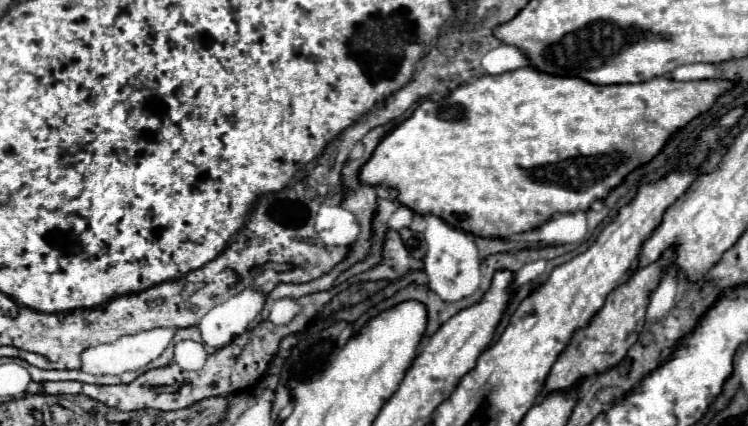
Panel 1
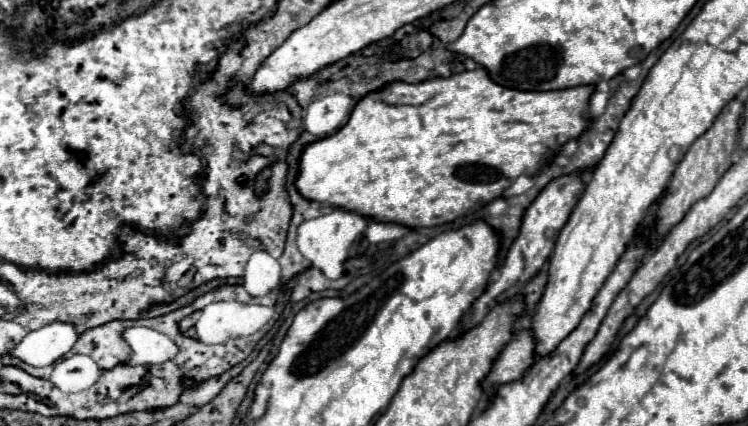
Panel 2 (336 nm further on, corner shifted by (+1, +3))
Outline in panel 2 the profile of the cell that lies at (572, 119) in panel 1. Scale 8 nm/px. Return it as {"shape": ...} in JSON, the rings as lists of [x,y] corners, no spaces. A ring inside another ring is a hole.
{"shape":[[[475,68],[473,72],[461,72],[461,74],[451,74],[447,78],[431,78],[419,84],[407,84],[407,82],[393,82],[387,84],[379,92],[367,94],[351,112],[349,122],[337,130],[333,136],[327,136],[323,140],[317,140],[309,144],[301,156],[299,164],[299,178],[297,178],[297,190],[313,202],[329,202],[333,206],[343,206],[345,210],[359,212],[363,216],[381,220],[381,222],[397,222],[405,224],[409,228],[423,228],[423,226],[441,226],[447,224],[459,216],[469,214],[469,208],[477,208],[481,204],[487,204],[495,198],[499,198],[519,176],[529,176],[535,178],[547,164],[551,164],[563,144],[569,140],[577,140],[593,122],[585,118],[585,112],[589,108],[589,100],[595,92],[595,86],[577,86],[577,88],[565,88],[565,90],[551,90],[551,92],[525,92],[525,90],[513,90],[513,88],[503,88],[495,84],[485,68]]]}

